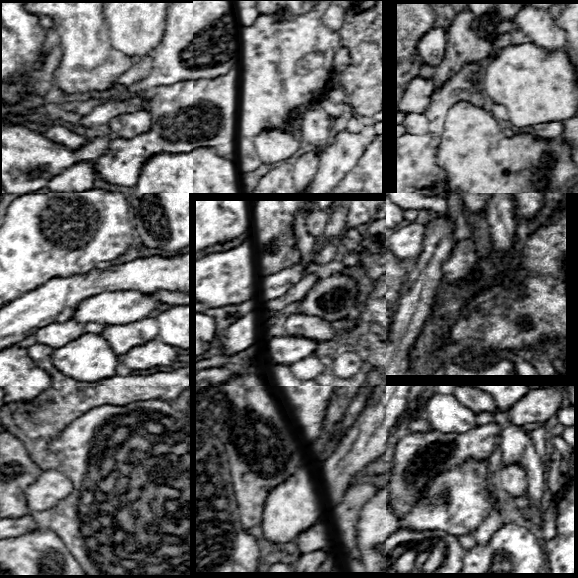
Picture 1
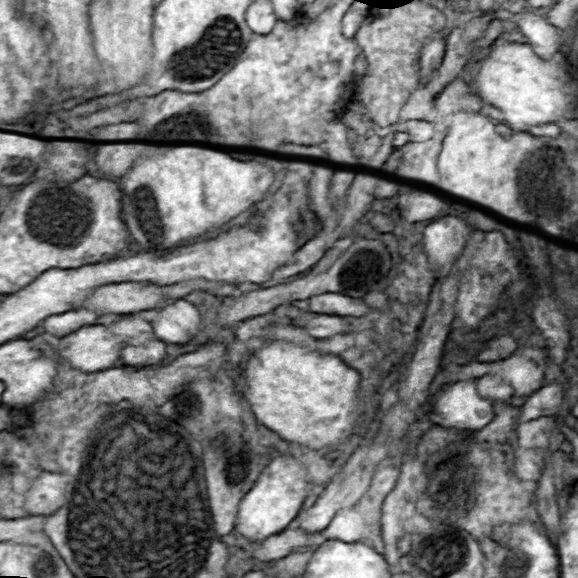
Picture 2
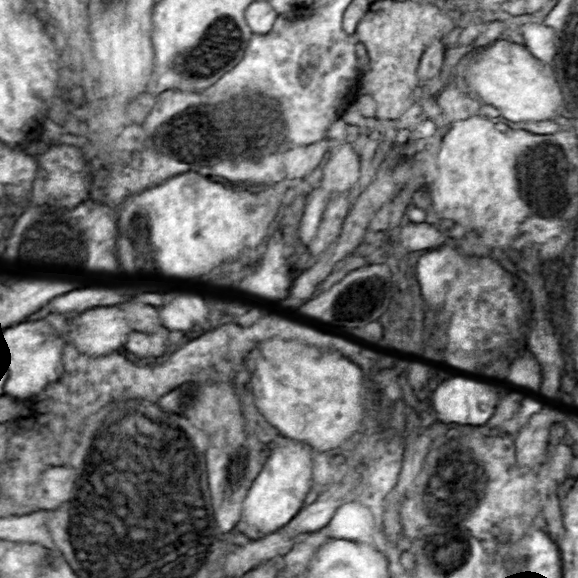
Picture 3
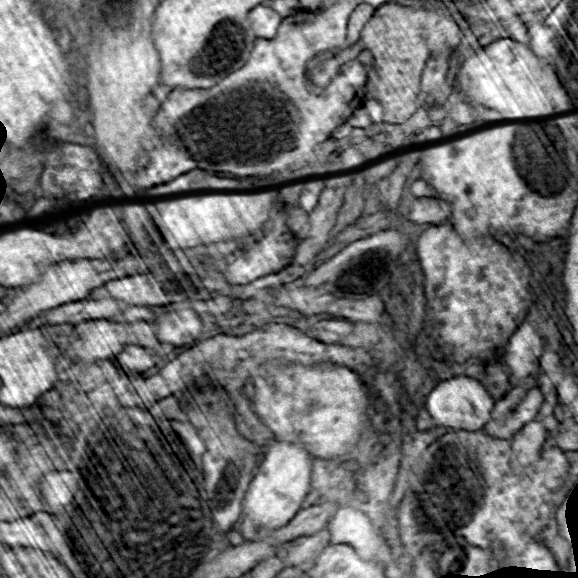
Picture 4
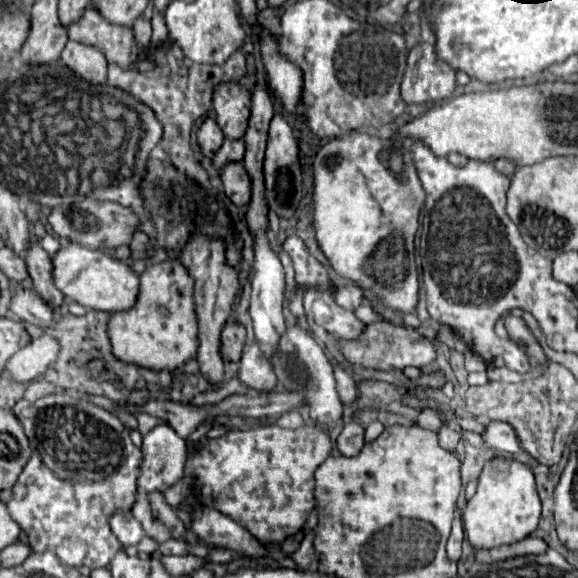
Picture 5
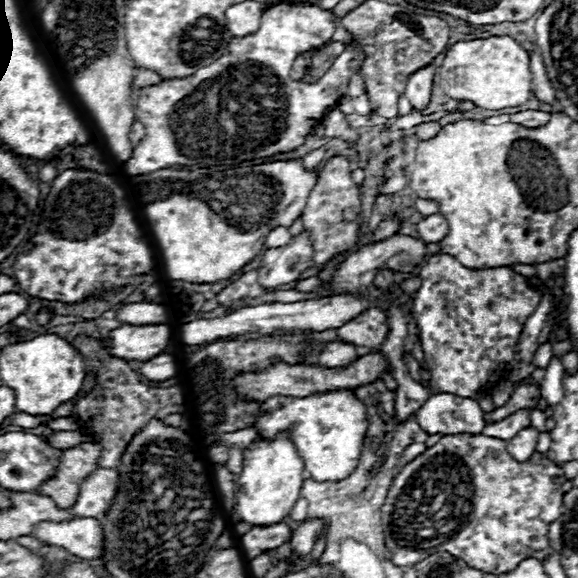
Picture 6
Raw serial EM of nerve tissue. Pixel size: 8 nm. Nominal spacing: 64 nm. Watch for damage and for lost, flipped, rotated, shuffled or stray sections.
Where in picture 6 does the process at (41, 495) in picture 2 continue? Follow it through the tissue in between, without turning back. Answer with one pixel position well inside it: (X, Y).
(97, 492)

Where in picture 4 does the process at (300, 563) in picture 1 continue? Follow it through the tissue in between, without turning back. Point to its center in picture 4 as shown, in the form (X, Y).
(302, 555)

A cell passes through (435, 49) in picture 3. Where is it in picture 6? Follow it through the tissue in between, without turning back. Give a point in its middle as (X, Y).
(419, 86)

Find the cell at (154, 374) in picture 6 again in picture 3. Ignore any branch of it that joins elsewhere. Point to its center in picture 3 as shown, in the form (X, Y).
(153, 344)

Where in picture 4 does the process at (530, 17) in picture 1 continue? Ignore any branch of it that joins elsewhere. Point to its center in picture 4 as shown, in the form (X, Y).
(541, 39)

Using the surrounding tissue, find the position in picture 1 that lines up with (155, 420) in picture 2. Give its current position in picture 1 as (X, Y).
(169, 421)

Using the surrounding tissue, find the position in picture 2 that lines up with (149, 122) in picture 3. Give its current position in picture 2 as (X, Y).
(150, 120)

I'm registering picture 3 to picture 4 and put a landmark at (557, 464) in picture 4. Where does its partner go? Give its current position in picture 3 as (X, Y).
(562, 456)

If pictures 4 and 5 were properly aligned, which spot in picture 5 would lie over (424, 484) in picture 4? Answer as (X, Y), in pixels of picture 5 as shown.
(84, 420)

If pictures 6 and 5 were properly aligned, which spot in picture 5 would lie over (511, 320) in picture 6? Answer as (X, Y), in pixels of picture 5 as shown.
(255, 520)

